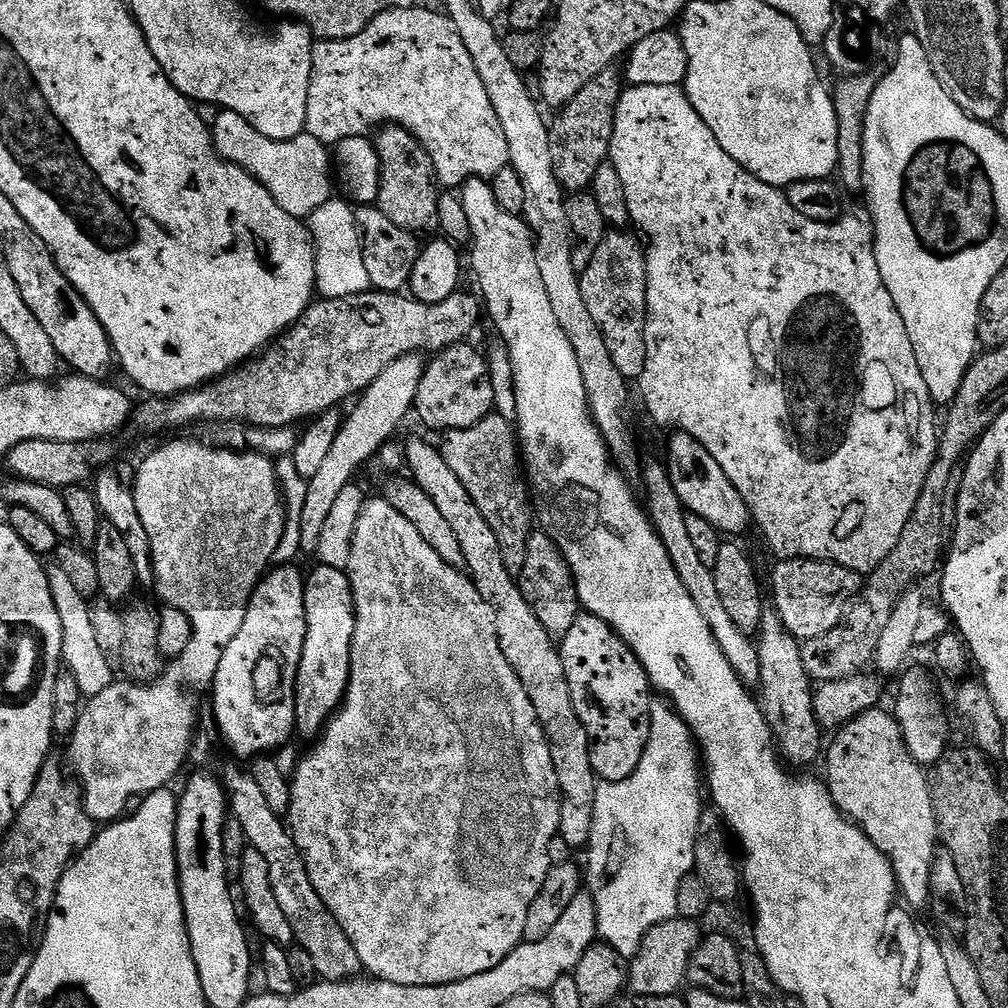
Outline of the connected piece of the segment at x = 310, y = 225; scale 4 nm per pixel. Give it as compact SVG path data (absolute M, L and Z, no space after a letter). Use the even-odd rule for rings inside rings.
M342 198L327 200L311 213L306 226L316 250L317 293L323 299L337 299L369 291L371 284L353 205Z

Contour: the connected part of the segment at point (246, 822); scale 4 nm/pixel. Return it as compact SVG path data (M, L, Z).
M228 768L222 775L222 783L231 819L242 826L247 847L258 850L258 854L266 860L270 886L274 886L274 898L278 898L278 906L282 906L282 914L286 914L286 922L290 922L293 941L310 954L310 962L314 962L314 970L321 981L351 981L361 971L358 954L342 926L329 914L322 898L314 890L304 865L304 856L296 849L296 842L285 821L270 810L251 771Z

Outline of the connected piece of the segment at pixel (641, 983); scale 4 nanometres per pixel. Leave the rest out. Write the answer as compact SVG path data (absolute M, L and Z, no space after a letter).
M673 918L654 926L642 938L642 946L636 951L635 956L630 960L630 992L633 997L637 996L675 996L681 991L680 987L685 987L688 979L688 967L692 961L692 956L698 950L702 939L702 932L699 932L695 923Z

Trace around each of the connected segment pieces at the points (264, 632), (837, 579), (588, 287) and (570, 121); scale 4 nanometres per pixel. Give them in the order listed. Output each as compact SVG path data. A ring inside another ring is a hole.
M296 566L276 567L273 567L252 591L246 618L238 634L234 634L234 642L226 646L222 662L218 662L218 674L210 689L216 728L220 731L225 746L234 755L248 756L247 758L259 758L275 753L293 739L296 730L296 675L302 658L302 646L306 642L306 576L303 571L300 573L298 569L292 568Z
M780 560L777 565L772 572L770 604L777 618L784 623L786 631L794 634L801 642L822 638L827 632L838 627L840 621L844 619L844 613L848 611L852 601L860 594L861 573L850 570L841 564L831 564L829 560Z
M612 230L600 241L586 270L580 273L582 298L586 302L586 310L590 310L591 317L598 324L598 330L604 335L606 350L610 350L610 358L614 366L618 366L618 374L622 374L629 382L639 381L642 370L646 370L646 334L644 331L648 317L648 303L646 302L645 255L645 245L631 231Z
M613 66L602 70L598 78L586 82L571 102L555 113L556 121L553 119L548 129L550 158L554 162L556 180L565 193L580 194L591 189L594 174L598 174L608 160L621 91L622 72L619 67Z

